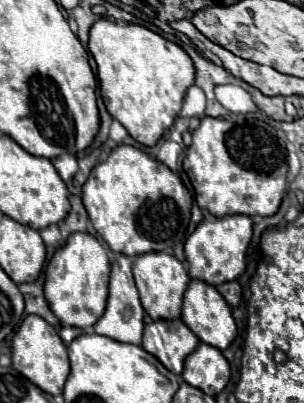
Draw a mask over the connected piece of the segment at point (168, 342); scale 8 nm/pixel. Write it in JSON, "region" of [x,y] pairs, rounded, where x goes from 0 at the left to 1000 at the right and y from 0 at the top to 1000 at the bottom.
{"region":[[[569,792],[477,806],[464,861],[510,881],[563,926],[595,931],[602,891],[615,891],[648,856],[655,841],[615,816],[615,806],[595,792]]]}

